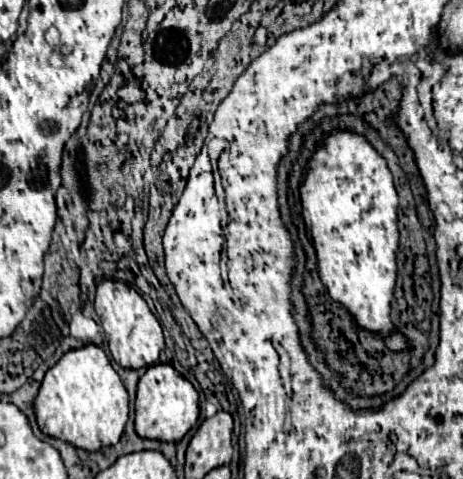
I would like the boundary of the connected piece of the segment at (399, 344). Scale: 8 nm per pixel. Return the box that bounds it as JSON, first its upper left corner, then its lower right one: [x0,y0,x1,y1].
[299,133,409,351]

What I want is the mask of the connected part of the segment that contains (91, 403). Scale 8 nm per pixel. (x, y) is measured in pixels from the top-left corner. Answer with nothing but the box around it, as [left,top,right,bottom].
[35,345,129,451]

